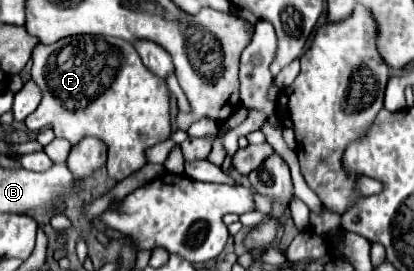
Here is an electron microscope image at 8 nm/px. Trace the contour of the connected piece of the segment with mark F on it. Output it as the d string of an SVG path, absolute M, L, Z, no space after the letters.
M75 35L59 39L53 45L35 45L31 59L31 77L41 87L43 99L39 107L25 119L25 125L33 131L51 127L55 131L55 137L67 139L71 141L71 145L85 137L103 139L103 143L107 143L107 171L111 179L121 181L123 177L129 177L129 173L139 171L147 163L145 149L169 137L171 113L167 83L151 75L151 71L143 67L143 61L139 59L135 47L125 39L115 39L109 35Z

